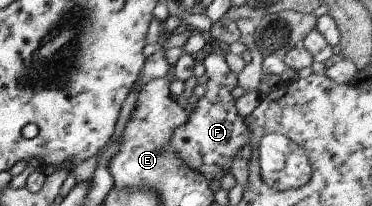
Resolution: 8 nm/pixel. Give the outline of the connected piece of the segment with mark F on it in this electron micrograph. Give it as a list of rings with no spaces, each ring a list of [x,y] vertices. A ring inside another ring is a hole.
[[[208,53],[204,57],[204,75],[207,77],[203,85],[204,96],[198,98],[192,110],[188,112],[186,123],[178,125],[170,133],[170,141],[166,145],[194,171],[198,171],[206,183],[219,180],[226,173],[230,173],[230,163],[234,161],[241,148],[248,145],[250,131],[246,127],[245,118],[238,115],[234,107],[234,99],[230,91],[237,85],[237,75],[226,64],[220,53]]]

